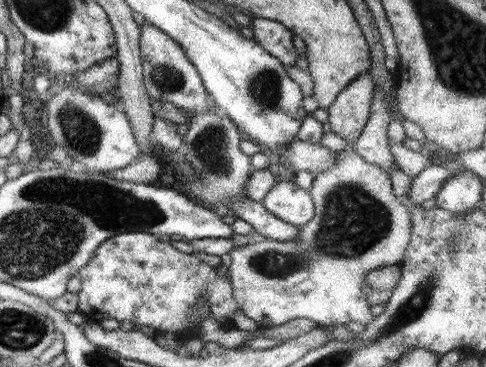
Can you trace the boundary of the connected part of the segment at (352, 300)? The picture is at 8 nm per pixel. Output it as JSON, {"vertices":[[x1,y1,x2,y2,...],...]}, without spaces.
{"vertices":[[352,150,336,151,334,154,336,154,334,165,330,169,326,169,322,173,316,173,313,176,311,187,308,190,311,201,313,202,313,216,308,223,296,227,298,228,298,235,292,241,272,241,272,239,264,238,260,242,248,243,240,247,236,246,229,253,231,262,226,274,230,277,232,297,234,297,236,305,238,305,238,309,261,328,284,325,287,321,300,318,310,319,310,321,314,321,318,326,335,326,342,325,342,323,347,324,349,321,356,321,356,323,361,323,366,327,366,324,374,318,366,302,366,296,362,293,362,283,365,283,366,274,374,269,394,265,400,262,402,256,404,256,404,250,408,246,411,236,410,207,405,203,400,203,393,195,391,179,388,173,384,169,380,169,378,165,364,161,362,157,358,157]]}

